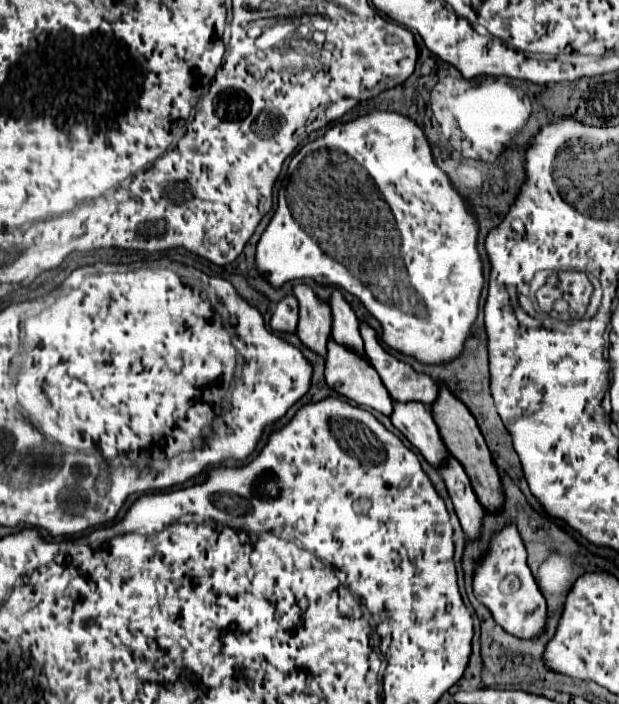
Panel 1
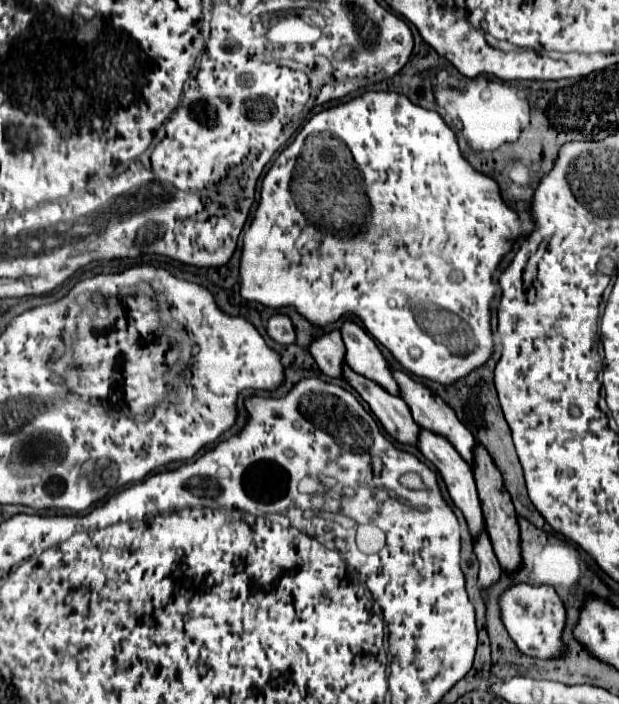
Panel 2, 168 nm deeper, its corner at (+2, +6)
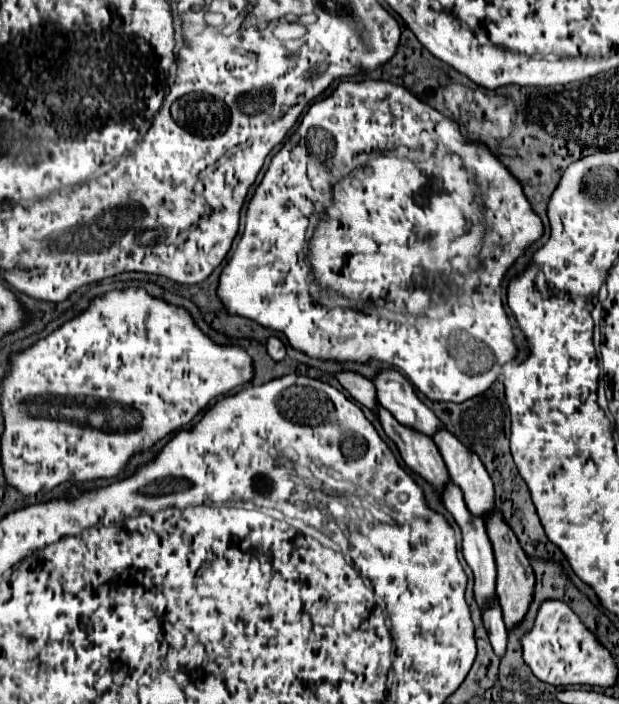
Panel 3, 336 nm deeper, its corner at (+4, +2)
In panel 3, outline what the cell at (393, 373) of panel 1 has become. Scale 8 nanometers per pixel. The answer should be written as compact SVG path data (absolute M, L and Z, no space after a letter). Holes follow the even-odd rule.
M440 430L434 436L434 442L450 470L452 482L464 494L466 508L478 518L486 518L488 514L492 514L494 486L482 460L446 430Z

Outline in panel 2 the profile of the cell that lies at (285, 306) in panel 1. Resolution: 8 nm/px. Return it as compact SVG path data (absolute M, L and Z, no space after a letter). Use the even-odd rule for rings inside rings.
M274 314L268 320L268 334L272 340L280 344L292 344L296 340L296 332L288 314Z

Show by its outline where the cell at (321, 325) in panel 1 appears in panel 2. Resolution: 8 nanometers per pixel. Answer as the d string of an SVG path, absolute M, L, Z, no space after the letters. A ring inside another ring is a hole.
M334 328L322 336L312 338L308 344L308 352L316 360L318 368L330 378L342 378L342 362L344 362L344 342L340 332Z

